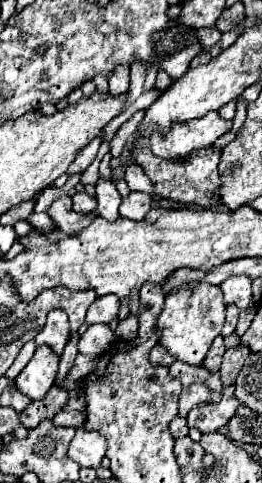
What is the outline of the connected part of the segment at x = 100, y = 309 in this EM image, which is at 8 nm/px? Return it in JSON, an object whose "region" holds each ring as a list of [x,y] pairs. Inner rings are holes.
{"region":[[[116,294],[100,296],[90,304],[88,314],[86,314],[86,322],[88,324],[98,324],[98,322],[108,324],[118,314],[118,308],[120,308],[120,298]]]}

